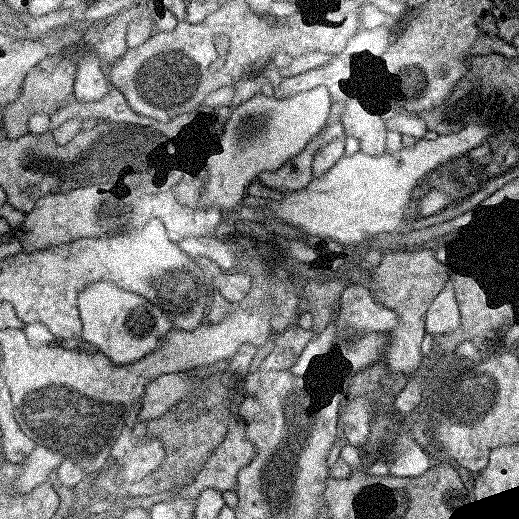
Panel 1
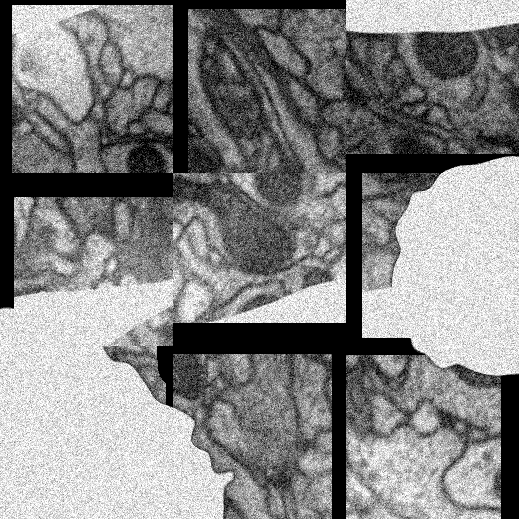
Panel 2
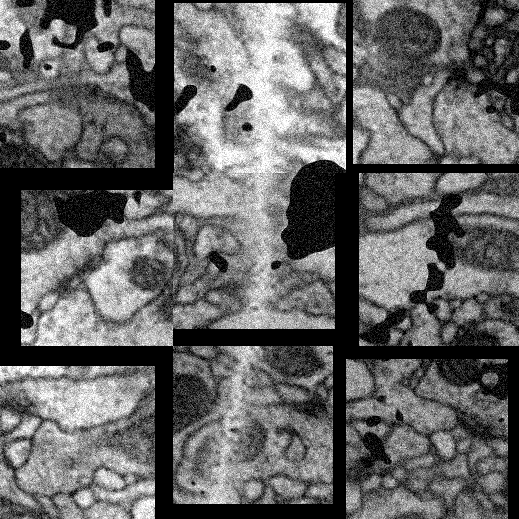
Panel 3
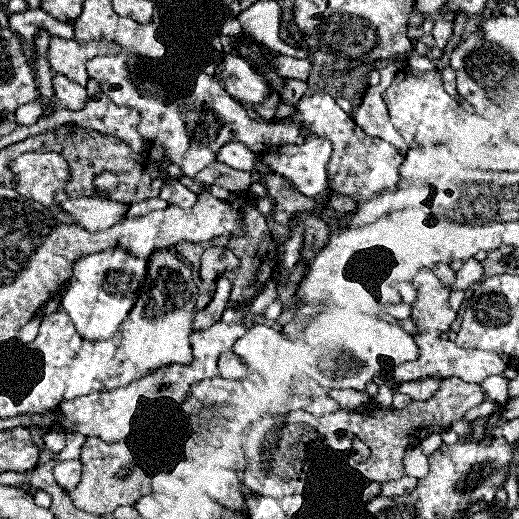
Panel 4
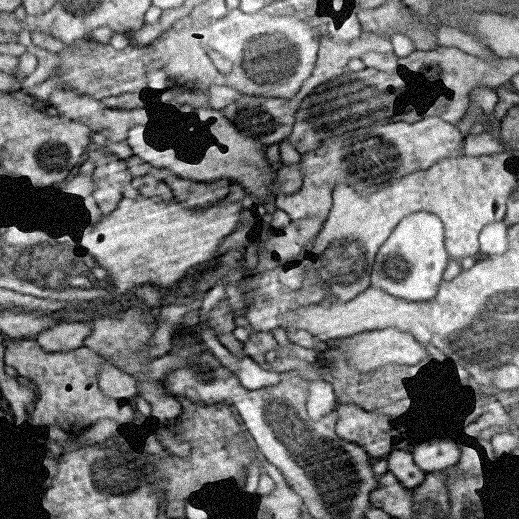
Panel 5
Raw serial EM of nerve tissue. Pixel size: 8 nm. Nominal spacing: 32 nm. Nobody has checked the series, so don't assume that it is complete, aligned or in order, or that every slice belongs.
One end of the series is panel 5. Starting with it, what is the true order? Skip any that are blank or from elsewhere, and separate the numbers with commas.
5, 2, 1, 4, 3

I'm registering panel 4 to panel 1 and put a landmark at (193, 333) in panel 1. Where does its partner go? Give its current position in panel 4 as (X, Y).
(156, 244)

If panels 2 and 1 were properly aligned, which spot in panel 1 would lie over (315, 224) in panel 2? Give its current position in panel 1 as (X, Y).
(169, 191)

